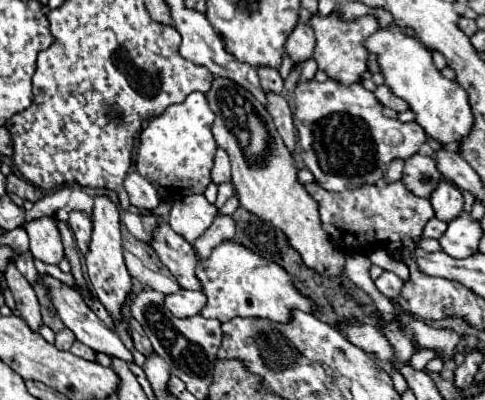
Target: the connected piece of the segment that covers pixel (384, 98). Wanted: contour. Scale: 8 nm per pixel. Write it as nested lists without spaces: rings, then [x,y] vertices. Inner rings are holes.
[[[385,84],[378,86],[374,93],[384,107],[389,107],[389,109],[393,109],[393,111],[397,111],[397,113],[409,109],[409,107],[405,105],[405,101],[393,95]]]

